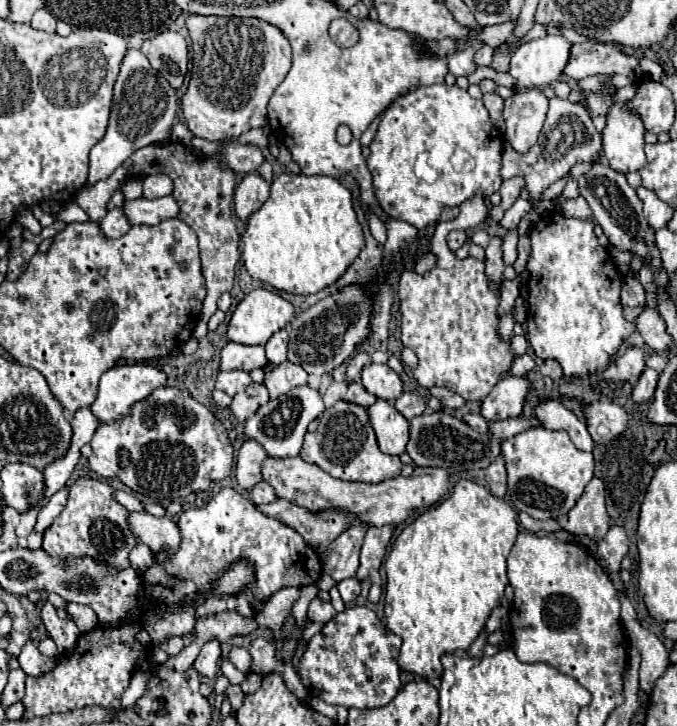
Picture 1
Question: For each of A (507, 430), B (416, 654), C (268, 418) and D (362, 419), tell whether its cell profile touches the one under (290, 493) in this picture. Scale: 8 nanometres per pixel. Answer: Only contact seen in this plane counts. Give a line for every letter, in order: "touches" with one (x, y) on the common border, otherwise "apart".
A: touches (434, 467)
B: touches (436, 502)
C: touches (283, 457)
D: touches (344, 479)

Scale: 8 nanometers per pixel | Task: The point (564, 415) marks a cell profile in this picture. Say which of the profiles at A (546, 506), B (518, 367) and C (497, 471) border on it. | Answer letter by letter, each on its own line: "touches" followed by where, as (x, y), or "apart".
A: touches (568, 437)
B: apart
C: apart

